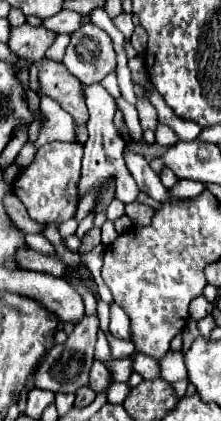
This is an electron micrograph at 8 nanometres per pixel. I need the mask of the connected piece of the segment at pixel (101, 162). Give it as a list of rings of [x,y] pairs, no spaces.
[[[100,82],[86,86],[84,94],[86,94],[86,106],[88,106],[88,112],[90,112],[90,120],[88,120],[88,126],[86,126],[90,138],[84,144],[82,176],[80,176],[80,182],[78,182],[78,198],[82,200],[86,194],[92,192],[92,188],[100,186],[106,178],[112,178],[112,176],[116,178],[118,176],[118,198],[134,202],[136,196],[138,196],[138,186],[136,186],[136,182],[134,182],[132,174],[128,172],[128,168],[124,164],[124,158],[122,158],[124,140],[118,138],[116,126],[112,124],[112,118],[114,118],[114,112],[116,112],[116,102]]]

